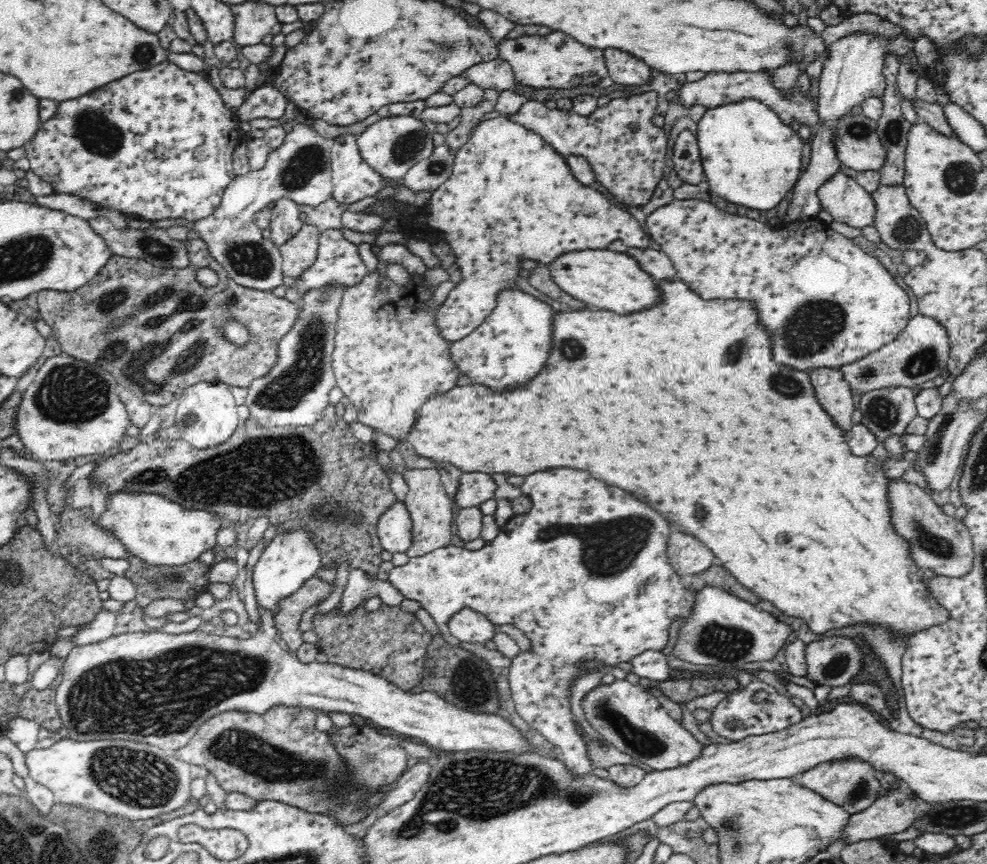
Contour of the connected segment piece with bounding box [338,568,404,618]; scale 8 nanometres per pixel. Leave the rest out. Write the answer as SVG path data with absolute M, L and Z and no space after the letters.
M362 568L352 569L338 605L339 611L344 618L350 618L372 598L380 598L388 606L399 606L404 600L387 580L378 578L377 574L371 574Z

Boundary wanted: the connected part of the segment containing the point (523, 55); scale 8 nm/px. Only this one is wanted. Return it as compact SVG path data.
M554 30L545 35L524 35L497 41L498 57L509 64L513 80L534 89L572 89L582 84L599 84L609 76L604 51L578 42L573 36Z

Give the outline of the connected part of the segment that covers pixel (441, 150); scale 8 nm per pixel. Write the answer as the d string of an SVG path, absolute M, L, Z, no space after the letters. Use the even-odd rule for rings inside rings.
M444 142L433 150L432 156L408 170L403 184L412 190L435 191L449 176L452 176L457 150Z

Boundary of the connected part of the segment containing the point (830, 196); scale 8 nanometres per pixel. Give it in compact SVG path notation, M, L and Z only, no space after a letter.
M843 172L820 190L820 197L824 210L840 224L860 229L875 224L878 210L875 197L855 178L844 176Z

